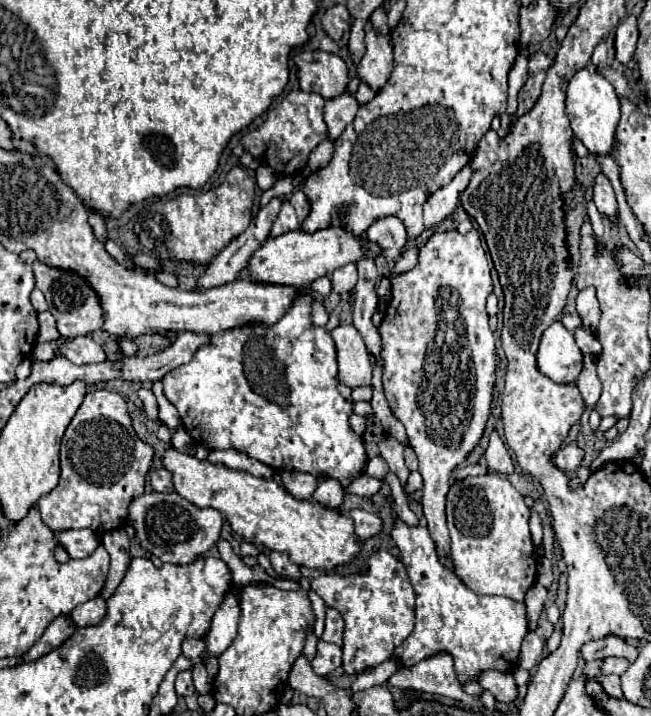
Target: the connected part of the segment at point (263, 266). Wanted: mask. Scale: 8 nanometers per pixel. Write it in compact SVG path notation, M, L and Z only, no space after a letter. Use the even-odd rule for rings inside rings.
M325 228L315 234L293 230L277 238L269 236L249 258L247 270L249 270L249 280L257 284L263 282L263 284L275 284L275 286L303 288L321 276L329 276L335 268L343 264L357 262L365 254L371 254L371 256L379 254L379 246L365 242L361 238L355 238L347 228Z

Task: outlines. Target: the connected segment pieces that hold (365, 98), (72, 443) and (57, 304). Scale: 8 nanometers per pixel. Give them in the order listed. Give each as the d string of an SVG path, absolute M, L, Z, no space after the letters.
M361 82L361 84L359 84L359 90L355 92L357 102L359 102L359 104L367 104L367 102L371 102L373 96L375 96L375 90L373 90L371 86L367 86L365 82Z
M109 390L87 392L83 404L79 406L75 418L65 430L61 440L61 480L59 486L43 496L37 502L37 510L41 512L43 522L51 530L69 530L69 528L91 528L97 534L105 534L125 524L127 506L131 498L137 498L145 490L145 474L151 466L153 450L145 446L132 427L132 419L127 410L127 400Z
M33 262L33 272L35 272L35 280L37 280L37 288L45 294L47 304L49 304L49 312L55 316L57 320L57 330L59 330L59 338L51 340L51 342L41 342L35 346L33 350L33 360L39 362L49 362L59 354L59 348L69 340L69 338L77 338L77 336L89 336L95 330L99 330L105 322L105 310L101 306L101 300L97 296L97 292L91 288L91 284L79 276L73 270L61 270L61 268L53 268L47 266L43 262Z

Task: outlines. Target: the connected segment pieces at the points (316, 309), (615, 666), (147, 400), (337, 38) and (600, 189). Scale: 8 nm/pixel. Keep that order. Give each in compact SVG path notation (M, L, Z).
M315 298L315 300L313 300L313 324L315 324L315 326L325 326L327 320L329 320L329 314L327 314L323 302Z
M607 657L603 660L601 675L616 674L621 676L627 670L627 666L629 666L629 662L623 658Z
M141 388L141 390L139 390L139 398L141 398L143 404L145 404L145 412L147 412L147 416L149 416L151 420L157 420L157 400L155 400L153 392Z
M331 6L327 8L327 12L321 18L321 26L323 32L333 40L333 42L341 42L343 34L349 32L349 12L345 6Z
M597 174L593 182L593 202L597 210L605 216L615 216L617 214L617 200L613 186L605 174Z

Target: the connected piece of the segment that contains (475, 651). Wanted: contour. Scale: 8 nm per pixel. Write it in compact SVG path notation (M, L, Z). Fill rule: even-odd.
M395 516L391 538L401 552L401 562L407 568L417 596L415 630L401 646L395 648L393 658L399 658L403 666L413 666L437 652L449 654L453 658L459 684L471 684L487 670L515 670L519 664L521 642L529 632L525 602L515 602L503 596L477 596L471 592L457 574L441 562L427 526L409 526Z

